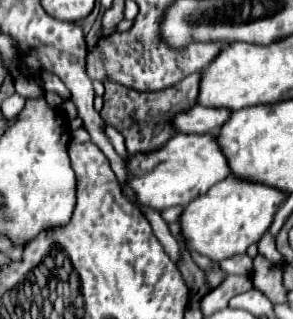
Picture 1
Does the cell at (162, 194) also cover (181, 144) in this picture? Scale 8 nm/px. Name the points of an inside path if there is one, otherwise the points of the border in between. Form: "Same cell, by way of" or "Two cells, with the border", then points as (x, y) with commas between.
Same cell, by way of (182, 168)

